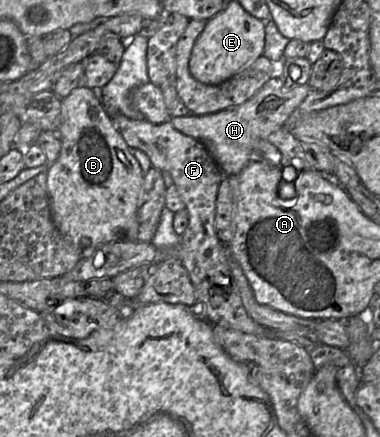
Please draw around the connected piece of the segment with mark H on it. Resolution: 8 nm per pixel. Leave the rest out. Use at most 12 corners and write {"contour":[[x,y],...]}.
{"contour":[[276,74],[239,107],[169,121],[224,177],[312,91]]}

